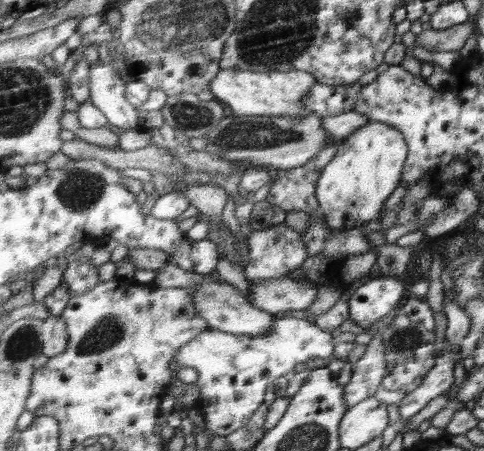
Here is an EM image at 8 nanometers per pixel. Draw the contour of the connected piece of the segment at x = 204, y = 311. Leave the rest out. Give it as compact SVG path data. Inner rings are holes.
M205 275L200 287L196 289L188 288L193 294L199 313L210 322L214 329L231 332L232 334L247 334L256 338L265 332L269 332L275 324L275 317L272 313L256 307L250 300L246 299L246 296L242 296L242 292L236 286L226 281L216 281L209 275Z

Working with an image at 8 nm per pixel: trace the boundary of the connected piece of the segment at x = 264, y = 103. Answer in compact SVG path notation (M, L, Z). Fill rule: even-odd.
M229 68L221 70L214 79L210 89L216 94L220 102L223 102L232 114L242 117L300 117L308 114L305 110L303 98L309 94L309 90L315 85L313 74L303 70L291 70L290 72L252 72L251 70L238 70Z

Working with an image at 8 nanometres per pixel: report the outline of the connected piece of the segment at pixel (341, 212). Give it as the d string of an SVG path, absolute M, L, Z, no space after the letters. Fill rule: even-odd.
M371 122L338 144L333 159L322 169L315 192L319 212L332 229L352 229L356 224L378 218L385 200L400 182L406 158L405 137L397 128Z

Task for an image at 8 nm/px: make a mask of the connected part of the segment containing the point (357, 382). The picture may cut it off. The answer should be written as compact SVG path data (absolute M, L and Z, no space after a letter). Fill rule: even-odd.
M381 329L373 336L370 344L367 344L365 355L363 355L356 363L353 364L353 373L350 381L345 385L344 399L345 407L350 408L365 401L366 399L374 396L378 387L381 387L381 382L384 376L386 376L386 359L384 358L383 342L381 339L381 332L385 329Z

